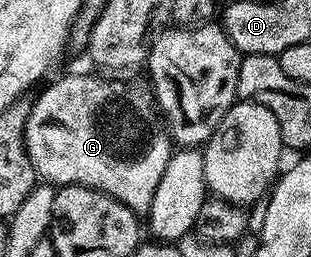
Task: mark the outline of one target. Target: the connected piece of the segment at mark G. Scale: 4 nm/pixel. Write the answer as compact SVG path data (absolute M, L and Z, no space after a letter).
M66 76L63 80L58 80L55 84L44 89L38 96L38 101L30 104L30 117L26 123L26 157L32 162L35 173L43 181L54 186L64 184L84 184L89 188L100 188L104 192L109 192L111 196L125 202L128 207L139 214L149 213L152 206L152 194L156 194L156 186L160 186L160 178L164 178L164 166L168 166L172 155L172 142L168 137L165 127L154 121L154 104L150 101L150 92L146 88L122 88L115 96L106 97L106 88L102 84L97 84L94 80L89 80L86 76Z

